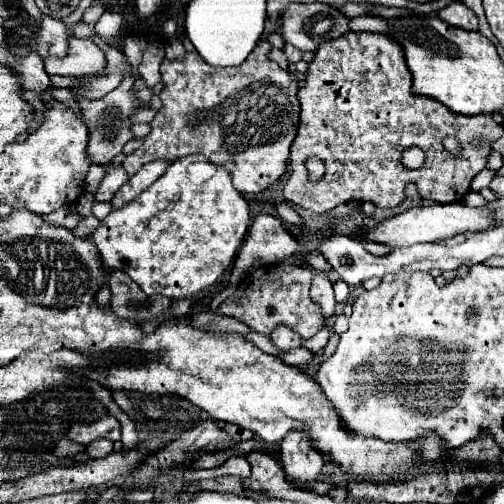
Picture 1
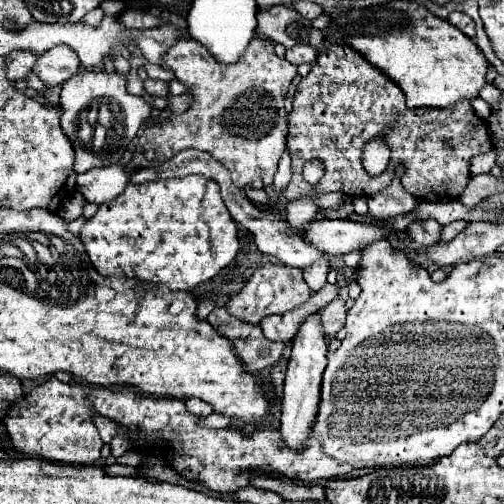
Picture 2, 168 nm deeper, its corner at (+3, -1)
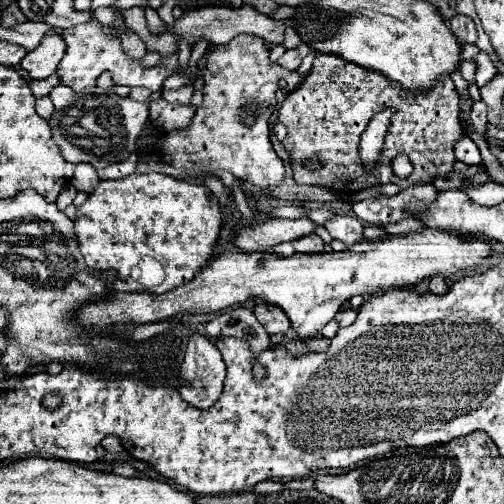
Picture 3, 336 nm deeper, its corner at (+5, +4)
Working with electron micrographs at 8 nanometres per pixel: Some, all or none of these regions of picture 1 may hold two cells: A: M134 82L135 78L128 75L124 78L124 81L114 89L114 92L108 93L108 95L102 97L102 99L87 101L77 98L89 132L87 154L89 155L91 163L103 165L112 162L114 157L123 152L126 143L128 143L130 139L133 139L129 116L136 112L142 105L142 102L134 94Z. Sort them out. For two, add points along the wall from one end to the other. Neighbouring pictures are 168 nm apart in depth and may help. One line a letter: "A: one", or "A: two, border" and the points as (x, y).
A: one

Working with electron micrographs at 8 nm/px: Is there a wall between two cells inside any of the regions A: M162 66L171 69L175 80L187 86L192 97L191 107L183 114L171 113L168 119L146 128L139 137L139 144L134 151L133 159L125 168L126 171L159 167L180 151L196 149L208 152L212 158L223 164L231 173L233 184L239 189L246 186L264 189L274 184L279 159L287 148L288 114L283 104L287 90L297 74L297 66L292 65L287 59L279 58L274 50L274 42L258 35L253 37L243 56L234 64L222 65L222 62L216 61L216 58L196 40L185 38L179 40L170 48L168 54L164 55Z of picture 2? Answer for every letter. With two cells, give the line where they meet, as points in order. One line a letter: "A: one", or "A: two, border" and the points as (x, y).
A: one

